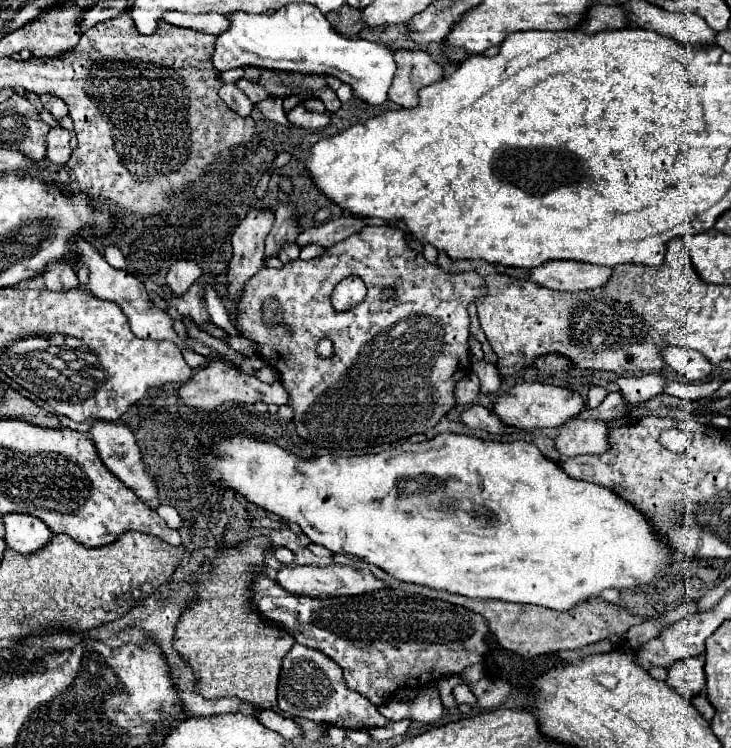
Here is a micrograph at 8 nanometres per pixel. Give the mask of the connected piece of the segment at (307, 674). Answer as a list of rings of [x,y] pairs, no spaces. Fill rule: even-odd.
[[[294,644],[282,662],[278,682],[278,708],[292,716],[332,724],[346,730],[372,730],[390,724],[390,720],[380,714],[378,706],[374,706],[356,690],[348,690],[342,670],[332,662],[332,658],[326,658],[326,654],[300,644]]]

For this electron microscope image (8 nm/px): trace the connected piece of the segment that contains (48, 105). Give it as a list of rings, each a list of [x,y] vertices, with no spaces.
[[[42,94],[40,100],[42,100],[44,108],[46,108],[50,114],[54,114],[56,118],[68,116],[68,106],[64,106],[64,100],[62,100],[62,98],[56,98],[54,94]]]

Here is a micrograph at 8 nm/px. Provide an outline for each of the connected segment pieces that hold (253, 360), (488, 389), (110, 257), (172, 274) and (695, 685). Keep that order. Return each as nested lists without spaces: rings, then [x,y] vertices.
[[[248,356],[248,358],[242,362],[240,370],[246,372],[246,374],[252,374],[252,370],[258,370],[258,368],[262,368],[264,364],[266,364],[266,362],[264,362],[260,356]]]
[[[476,362],[472,368],[476,368],[476,374],[482,382],[482,394],[492,394],[492,392],[500,390],[502,378],[500,378],[496,366],[486,364],[486,362]]]
[[[112,244],[106,246],[102,254],[104,254],[104,258],[106,258],[114,268],[124,268],[124,266],[126,266],[126,260],[124,260],[122,252],[120,252],[116,246],[112,246]]]
[[[174,260],[170,270],[168,270],[168,276],[166,276],[166,284],[168,288],[174,292],[174,294],[184,294],[184,290],[188,290],[192,284],[196,284],[200,278],[202,278],[202,270],[196,262],[192,260]]]
[[[704,654],[700,658],[686,658],[680,662],[674,662],[668,668],[666,684],[678,690],[684,698],[692,698],[694,694],[702,692],[704,686]]]

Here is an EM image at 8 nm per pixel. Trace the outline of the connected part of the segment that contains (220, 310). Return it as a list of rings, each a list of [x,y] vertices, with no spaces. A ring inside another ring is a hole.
[[[206,286],[206,300],[208,300],[208,312],[210,312],[210,318],[214,320],[214,324],[222,326],[230,336],[239,336],[238,330],[234,330],[230,318],[228,318],[228,312],[226,312],[226,306],[224,302],[220,300],[218,292],[212,288],[212,286]]]

